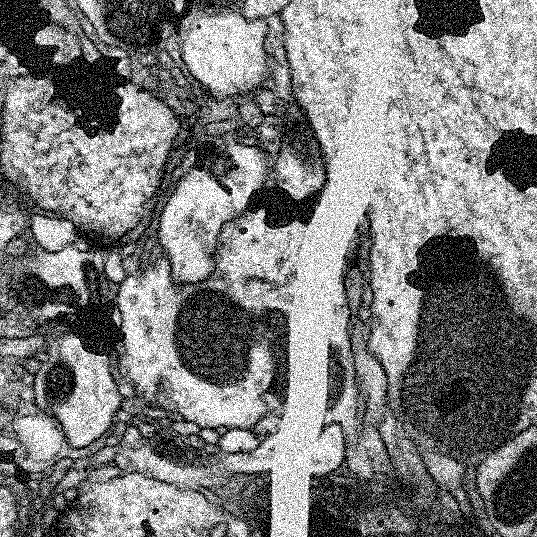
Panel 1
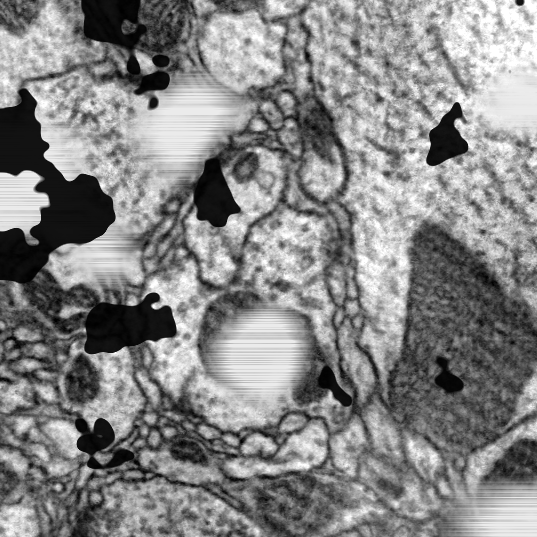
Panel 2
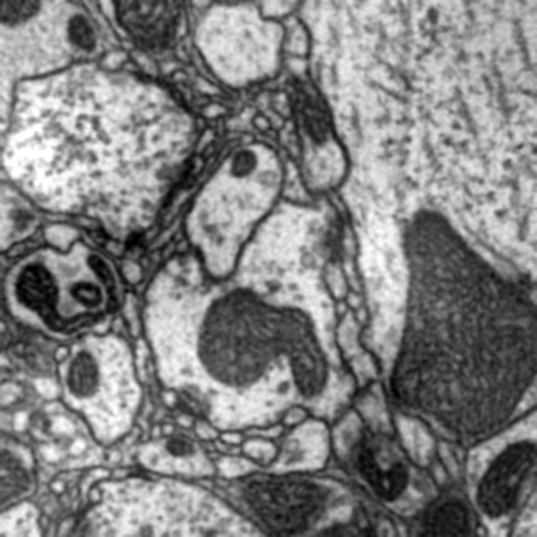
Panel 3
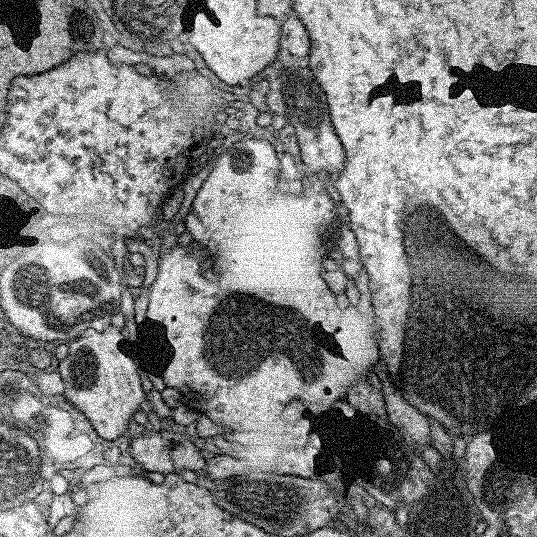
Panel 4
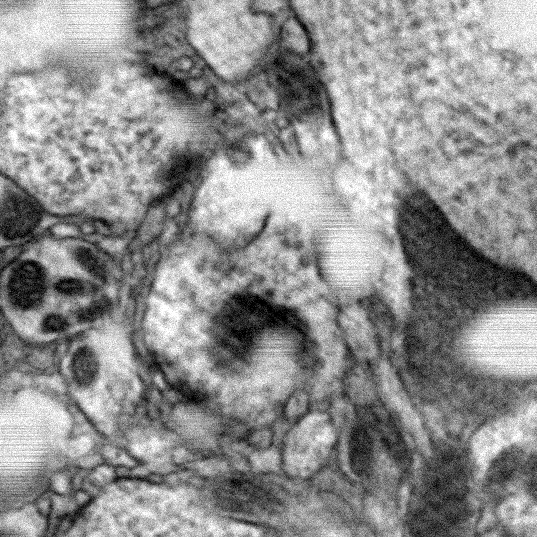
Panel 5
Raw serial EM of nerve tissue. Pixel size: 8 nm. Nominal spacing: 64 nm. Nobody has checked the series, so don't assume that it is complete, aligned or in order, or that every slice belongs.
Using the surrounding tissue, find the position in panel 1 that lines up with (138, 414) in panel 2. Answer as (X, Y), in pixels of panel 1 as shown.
(114, 410)

